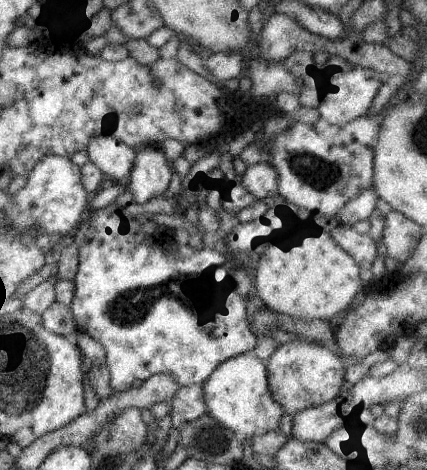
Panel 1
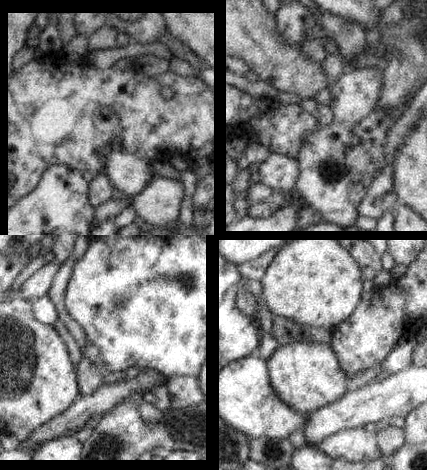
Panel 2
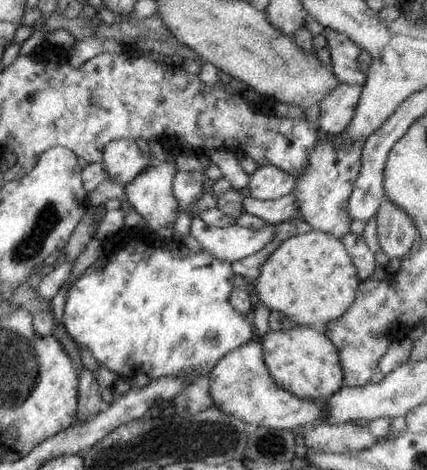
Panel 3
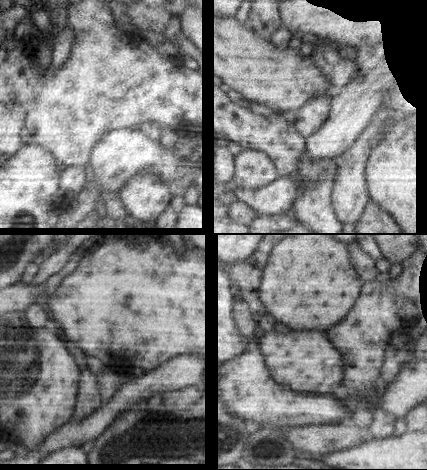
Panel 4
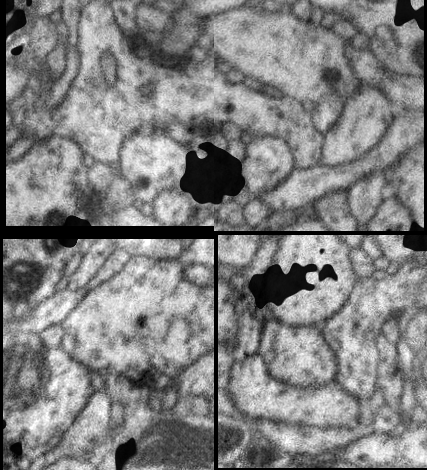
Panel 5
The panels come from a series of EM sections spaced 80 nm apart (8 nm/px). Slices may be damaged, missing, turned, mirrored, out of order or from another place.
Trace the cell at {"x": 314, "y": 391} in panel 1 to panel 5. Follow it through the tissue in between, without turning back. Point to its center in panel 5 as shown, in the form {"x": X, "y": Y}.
{"x": 300, "y": 356}

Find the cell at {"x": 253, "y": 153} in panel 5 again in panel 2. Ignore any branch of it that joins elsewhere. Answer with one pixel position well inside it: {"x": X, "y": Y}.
{"x": 278, "y": 173}

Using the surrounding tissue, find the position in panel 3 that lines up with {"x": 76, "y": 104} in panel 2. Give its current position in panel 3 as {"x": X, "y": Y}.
{"x": 70, "y": 91}

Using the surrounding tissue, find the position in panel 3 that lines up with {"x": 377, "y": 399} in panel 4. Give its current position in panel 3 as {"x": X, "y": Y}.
{"x": 375, "y": 399}

